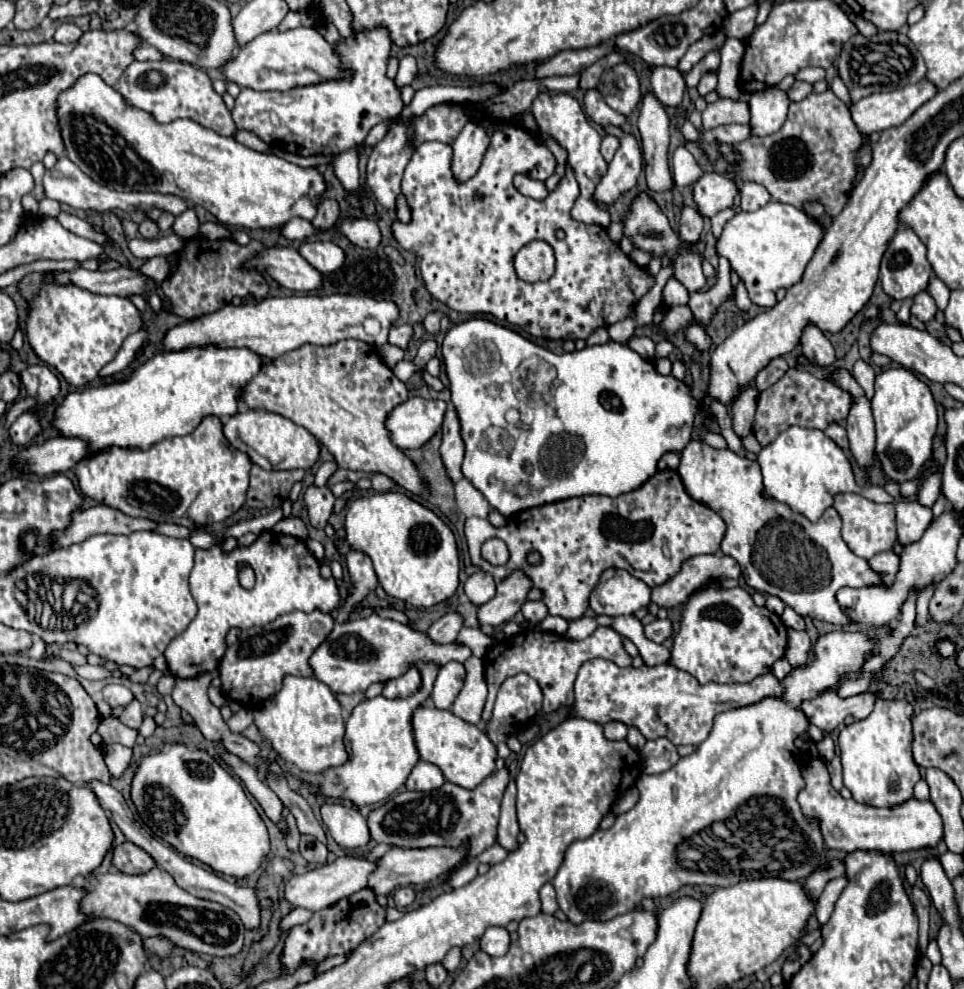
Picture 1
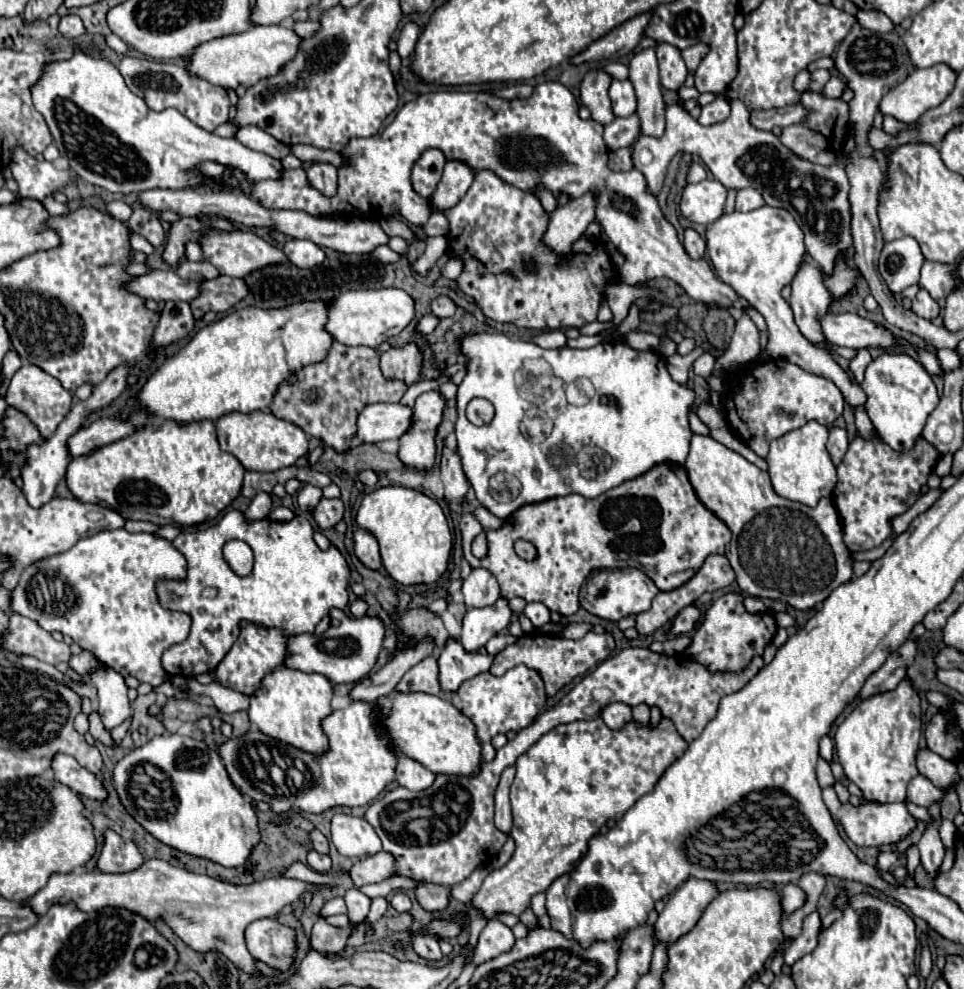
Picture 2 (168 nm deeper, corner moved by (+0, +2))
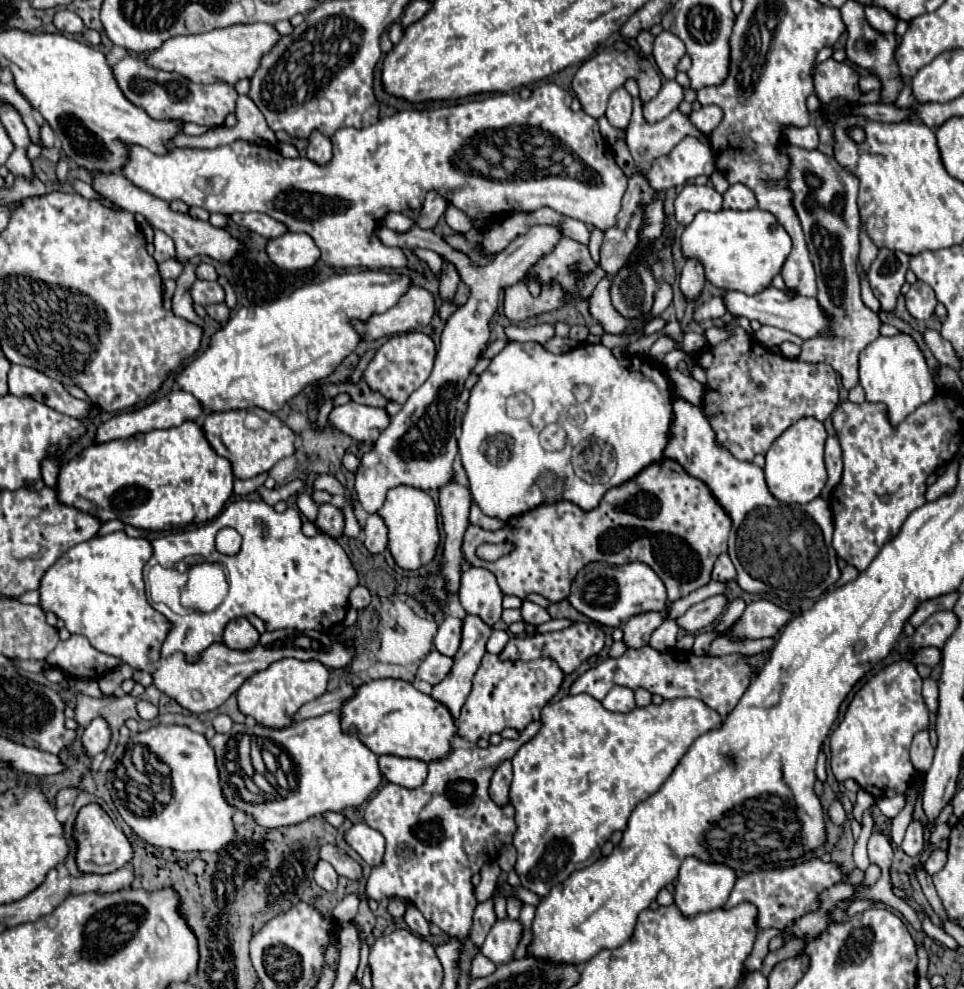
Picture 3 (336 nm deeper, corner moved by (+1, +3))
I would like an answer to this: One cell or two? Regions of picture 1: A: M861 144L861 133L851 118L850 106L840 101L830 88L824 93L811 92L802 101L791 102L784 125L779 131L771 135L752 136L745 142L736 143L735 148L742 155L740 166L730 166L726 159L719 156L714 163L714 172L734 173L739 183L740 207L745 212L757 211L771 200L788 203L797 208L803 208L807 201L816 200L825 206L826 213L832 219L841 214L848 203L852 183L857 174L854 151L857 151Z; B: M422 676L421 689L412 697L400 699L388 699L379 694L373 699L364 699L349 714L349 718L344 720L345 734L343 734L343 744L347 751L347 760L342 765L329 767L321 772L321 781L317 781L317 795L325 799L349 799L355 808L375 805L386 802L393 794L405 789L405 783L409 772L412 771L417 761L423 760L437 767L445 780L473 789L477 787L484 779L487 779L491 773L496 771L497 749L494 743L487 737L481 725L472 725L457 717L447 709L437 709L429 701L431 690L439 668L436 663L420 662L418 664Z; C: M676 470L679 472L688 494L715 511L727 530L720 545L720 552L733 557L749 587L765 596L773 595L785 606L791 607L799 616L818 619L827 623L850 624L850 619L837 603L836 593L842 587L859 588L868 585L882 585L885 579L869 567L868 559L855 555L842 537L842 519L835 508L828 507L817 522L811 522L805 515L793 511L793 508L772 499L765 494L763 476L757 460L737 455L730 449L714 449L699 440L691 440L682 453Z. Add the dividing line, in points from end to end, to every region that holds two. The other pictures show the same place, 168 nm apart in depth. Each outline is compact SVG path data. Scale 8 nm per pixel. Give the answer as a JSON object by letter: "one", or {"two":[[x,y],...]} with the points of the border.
{"A":{"two":[[739,183],[744,180],[758,182],[766,189],[772,199]]},"B":{"two":[[427,702],[422,703],[410,717],[414,746],[420,759]]},"C":"one"}

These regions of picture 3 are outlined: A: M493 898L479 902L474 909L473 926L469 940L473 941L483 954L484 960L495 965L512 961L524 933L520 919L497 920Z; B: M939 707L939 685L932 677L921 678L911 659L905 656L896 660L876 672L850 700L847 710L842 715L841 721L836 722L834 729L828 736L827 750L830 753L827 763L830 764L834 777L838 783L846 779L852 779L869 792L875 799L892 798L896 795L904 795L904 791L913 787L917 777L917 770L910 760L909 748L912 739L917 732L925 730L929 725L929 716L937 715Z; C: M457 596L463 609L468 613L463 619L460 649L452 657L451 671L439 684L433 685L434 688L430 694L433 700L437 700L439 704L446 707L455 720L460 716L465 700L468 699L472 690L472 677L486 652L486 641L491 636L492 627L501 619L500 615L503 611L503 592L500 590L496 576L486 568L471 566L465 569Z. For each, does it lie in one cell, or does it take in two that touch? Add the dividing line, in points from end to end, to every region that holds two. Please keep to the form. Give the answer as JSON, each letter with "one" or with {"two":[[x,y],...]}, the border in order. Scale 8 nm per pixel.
{"A":{"two":[[497,921],[491,926],[480,947]]},"B":{"two":[[923,679],[920,692],[929,713]]},"C":{"two":[[468,614],[477,615],[491,627]]}}

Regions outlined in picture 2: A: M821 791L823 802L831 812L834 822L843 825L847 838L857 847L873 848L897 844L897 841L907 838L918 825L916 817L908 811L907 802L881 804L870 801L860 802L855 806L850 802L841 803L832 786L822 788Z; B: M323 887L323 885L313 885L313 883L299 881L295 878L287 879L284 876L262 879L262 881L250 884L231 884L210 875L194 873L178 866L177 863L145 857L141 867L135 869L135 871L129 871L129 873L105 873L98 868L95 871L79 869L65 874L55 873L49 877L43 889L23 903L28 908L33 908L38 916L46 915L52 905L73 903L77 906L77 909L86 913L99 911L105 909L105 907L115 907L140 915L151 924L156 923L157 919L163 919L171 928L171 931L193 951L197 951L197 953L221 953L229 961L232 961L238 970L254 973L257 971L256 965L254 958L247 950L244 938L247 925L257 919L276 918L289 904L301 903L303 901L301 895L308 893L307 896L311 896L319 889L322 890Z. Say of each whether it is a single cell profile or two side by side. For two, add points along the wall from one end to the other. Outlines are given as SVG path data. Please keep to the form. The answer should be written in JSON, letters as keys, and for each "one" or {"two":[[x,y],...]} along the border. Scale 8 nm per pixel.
{"A":"one","B":"one"}

